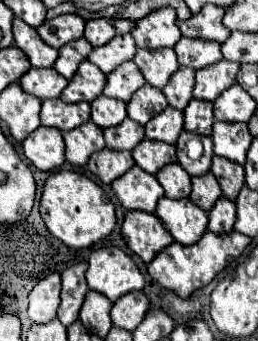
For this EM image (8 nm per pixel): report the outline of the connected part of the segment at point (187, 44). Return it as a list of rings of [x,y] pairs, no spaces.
[[[182,37],[176,47],[178,63],[182,67],[192,67],[192,69],[204,69],[210,67],[218,61],[222,61],[220,53],[220,43],[214,41],[204,41],[204,39],[186,39]]]

